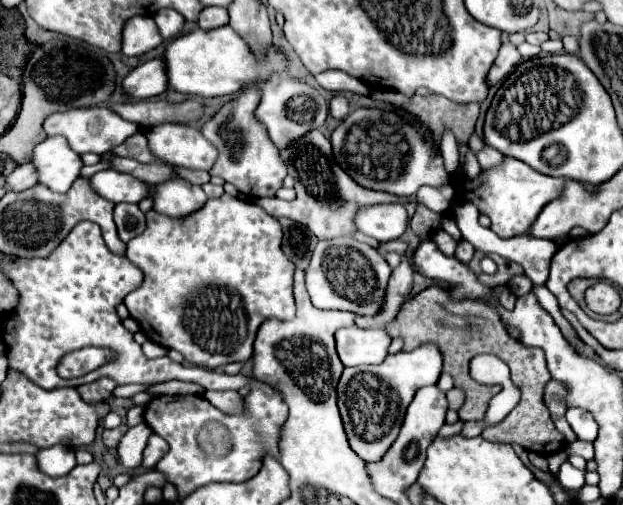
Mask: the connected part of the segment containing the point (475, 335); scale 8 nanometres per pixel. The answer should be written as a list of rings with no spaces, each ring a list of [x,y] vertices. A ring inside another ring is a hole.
[[[434,285],[418,293],[416,297],[408,299],[400,307],[400,315],[392,323],[388,323],[386,333],[390,337],[400,337],[404,341],[402,351],[412,351],[416,347],[422,347],[424,343],[436,343],[436,347],[440,347],[440,353],[444,355],[442,373],[452,375],[454,387],[462,389],[466,395],[466,401],[458,411],[460,421],[482,421],[488,409],[488,401],[500,391],[500,387],[496,385],[494,387],[478,385],[468,375],[470,359],[476,357],[478,353],[492,353],[500,357],[510,367],[512,383],[520,389],[522,397],[520,397],[520,403],[510,411],[510,415],[504,421],[500,421],[498,425],[484,427],[482,437],[494,443],[518,443],[520,447],[544,457],[564,447],[564,437],[556,431],[550,419],[550,413],[542,401],[544,385],[550,379],[550,375],[546,375],[544,351],[524,347],[516,339],[512,339],[508,331],[504,329],[504,325],[500,323],[498,313],[490,305],[484,305],[482,301],[470,301],[470,299],[452,301],[448,291]]]

